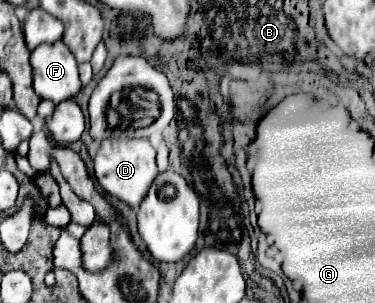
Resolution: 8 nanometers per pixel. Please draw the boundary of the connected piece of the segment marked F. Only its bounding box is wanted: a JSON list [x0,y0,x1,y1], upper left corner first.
[30,42,80,104]

